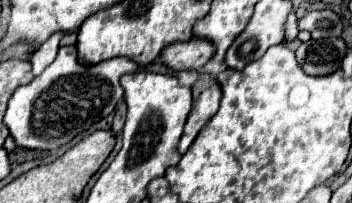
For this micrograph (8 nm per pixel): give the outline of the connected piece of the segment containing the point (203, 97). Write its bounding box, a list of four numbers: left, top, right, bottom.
[178,71,222,153]

